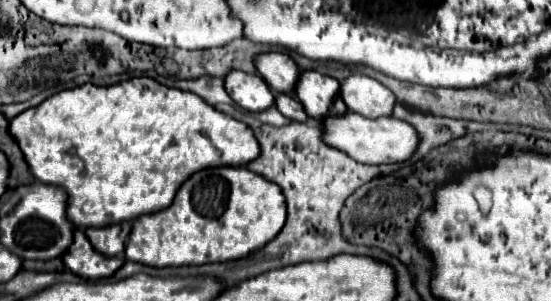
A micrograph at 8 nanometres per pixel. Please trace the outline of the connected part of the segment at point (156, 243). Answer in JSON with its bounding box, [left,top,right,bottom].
[126,168,286,266]

